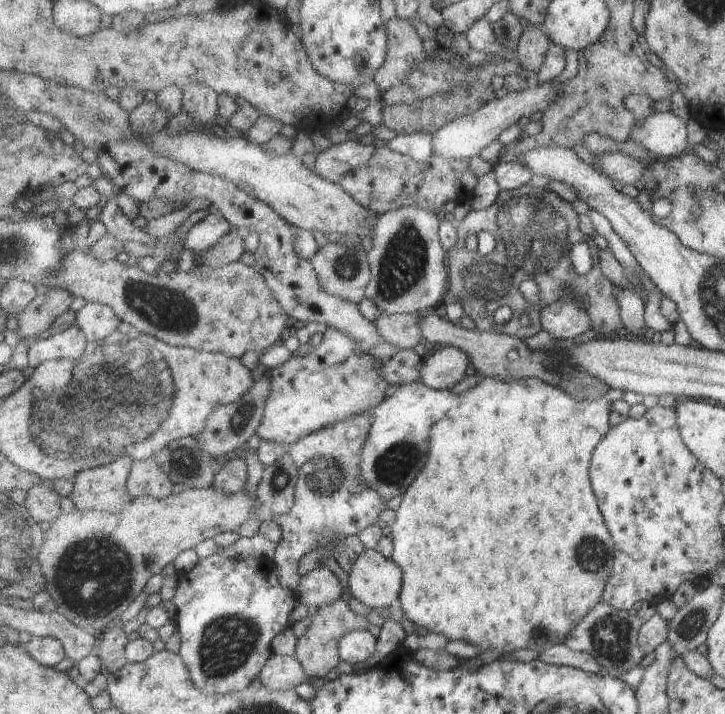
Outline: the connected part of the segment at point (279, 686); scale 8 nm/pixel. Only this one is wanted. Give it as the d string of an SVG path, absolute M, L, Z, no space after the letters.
M275 655L260 676L262 684L270 690L287 691L309 682L309 674L294 656Z

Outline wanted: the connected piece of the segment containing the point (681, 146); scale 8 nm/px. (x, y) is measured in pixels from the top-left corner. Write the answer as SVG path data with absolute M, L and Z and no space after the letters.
M672 111L658 112L645 121L637 121L631 140L646 147L655 159L670 159L686 154L688 150L687 121Z

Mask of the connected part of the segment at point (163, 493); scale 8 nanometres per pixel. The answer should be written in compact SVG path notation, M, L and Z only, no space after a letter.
M156 460L136 462L134 474L130 475L129 489L134 498L154 497L167 499L174 494L173 479L166 474Z

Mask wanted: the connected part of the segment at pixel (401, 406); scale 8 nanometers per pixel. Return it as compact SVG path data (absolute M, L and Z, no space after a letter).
M424 382L412 383L395 388L392 396L373 410L373 429L363 450L361 465L365 481L386 501L402 496L422 474L430 458L432 426L443 421L462 402L460 397L454 390L435 389Z

